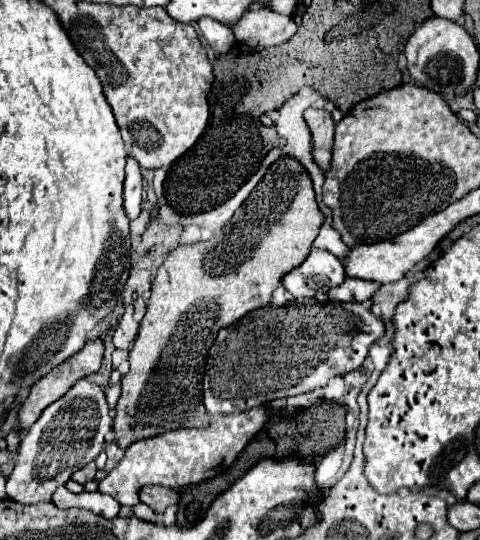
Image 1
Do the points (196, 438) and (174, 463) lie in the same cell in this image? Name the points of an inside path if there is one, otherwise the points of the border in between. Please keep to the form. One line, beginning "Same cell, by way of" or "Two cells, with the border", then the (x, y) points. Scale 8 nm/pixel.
Same cell, by way of (194, 455), (183, 465)

